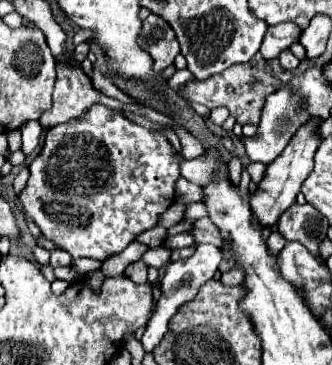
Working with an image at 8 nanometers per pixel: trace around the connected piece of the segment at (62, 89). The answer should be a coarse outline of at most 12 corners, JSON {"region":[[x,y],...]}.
{"region":[[63,60],[57,68],[53,108],[43,128],[83,116],[93,104],[144,116],[137,106],[93,88],[91,78]]}

